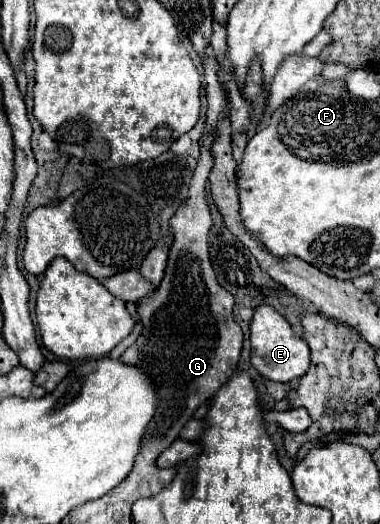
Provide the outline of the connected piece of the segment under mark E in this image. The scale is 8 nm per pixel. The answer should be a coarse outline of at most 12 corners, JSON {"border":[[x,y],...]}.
{"border":[[269,305],[251,319],[251,363],[289,383],[307,373],[309,345]]}

